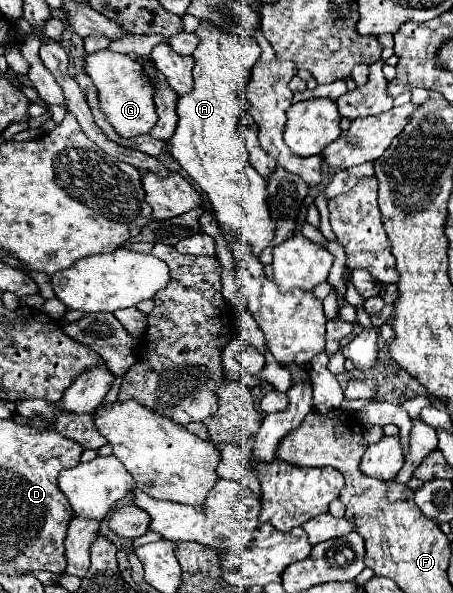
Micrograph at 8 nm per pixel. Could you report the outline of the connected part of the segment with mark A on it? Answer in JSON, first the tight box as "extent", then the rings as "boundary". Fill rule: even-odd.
{"extent":[171,21,275,257],"boundary":[[[201,21],[197,29],[199,47],[195,49],[193,89],[177,101],[177,131],[171,143],[171,155],[191,175],[191,179],[207,193],[219,229],[235,235],[251,247],[255,257],[273,245],[275,227],[267,205],[267,181],[249,163],[249,153],[237,132],[245,103],[239,99],[251,67],[257,63],[261,49],[249,37],[235,37],[219,31],[211,23]]]}

